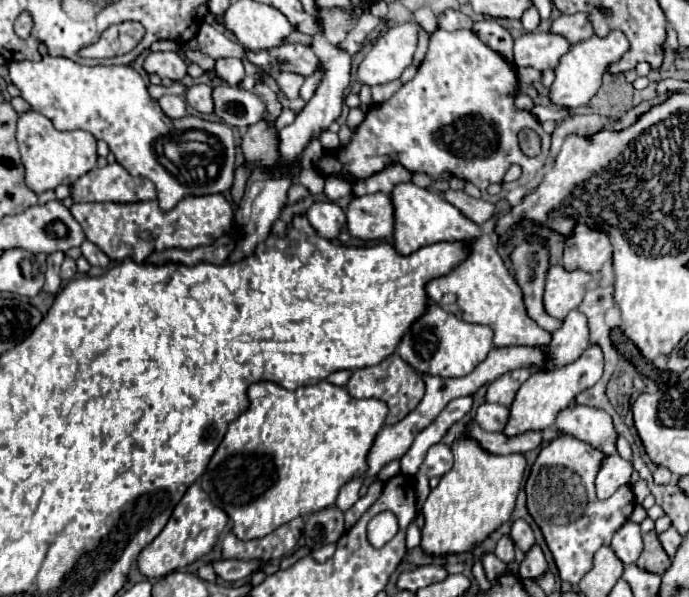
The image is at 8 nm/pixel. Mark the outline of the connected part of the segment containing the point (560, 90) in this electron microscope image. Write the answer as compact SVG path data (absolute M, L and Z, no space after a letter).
M609 32L609 36L605 38L591 36L583 42L577 42L567 54L561 56L559 66L555 68L555 82L549 88L549 100L557 106L567 106L567 108L577 108L587 104L597 92L601 76L607 70L607 64L619 60L623 52L627 52L627 38L623 36L623 32Z

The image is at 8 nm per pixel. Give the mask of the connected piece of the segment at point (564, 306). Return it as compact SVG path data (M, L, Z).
M551 266L547 272L543 304L549 316L563 320L567 312L577 308L587 292L591 274L583 270L565 270L563 266Z

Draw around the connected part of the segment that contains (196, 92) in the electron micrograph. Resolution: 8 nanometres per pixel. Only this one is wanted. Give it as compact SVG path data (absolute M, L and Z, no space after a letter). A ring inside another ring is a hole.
M197 84L185 90L185 100L189 106L201 114L211 114L213 112L213 100L211 100L211 86L207 84Z

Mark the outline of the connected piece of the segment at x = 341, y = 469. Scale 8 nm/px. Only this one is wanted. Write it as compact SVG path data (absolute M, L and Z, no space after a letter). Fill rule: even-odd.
M263 380L247 388L247 398L249 408L229 424L225 438L201 476L203 490L211 496L213 504L227 512L233 522L231 530L241 540L263 538L297 516L309 516L335 504L343 484L365 476L367 454L387 416L385 402L377 398L357 400L345 386L335 386L327 380L297 390L285 390L275 382Z

